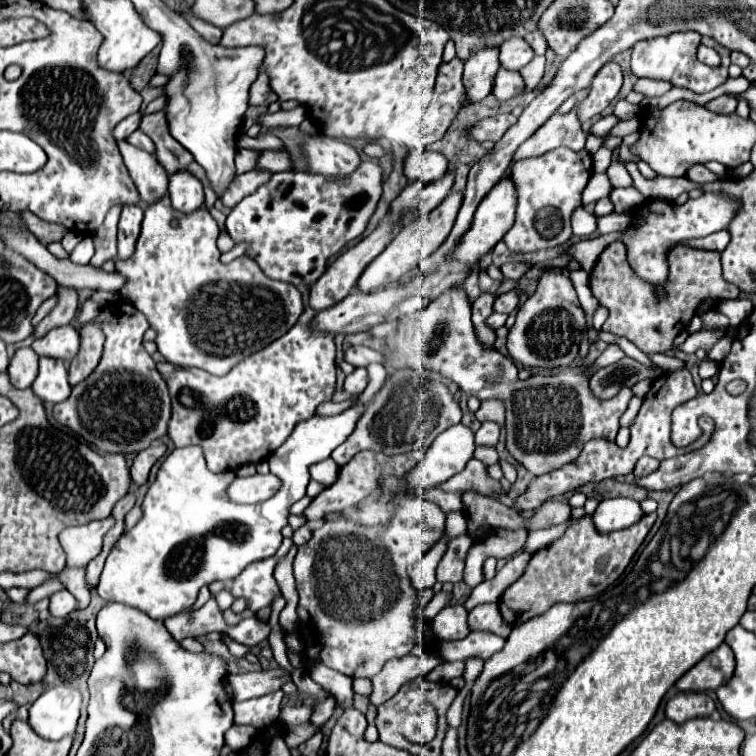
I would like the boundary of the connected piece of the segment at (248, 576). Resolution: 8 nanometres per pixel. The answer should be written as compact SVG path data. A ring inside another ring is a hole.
M267 558L267 560L257 560L255 564L249 564L235 580L231 580L229 592L233 598L245 598L247 608L251 612L257 612L265 598L275 598L279 594L277 582L273 578L273 568L277 560Z

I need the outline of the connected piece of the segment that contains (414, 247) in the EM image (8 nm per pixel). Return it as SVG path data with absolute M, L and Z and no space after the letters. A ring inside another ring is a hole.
M451 190L449 196L429 214L427 222L425 222L425 216L421 216L415 222L411 222L409 226L403 226L399 230L399 234L391 240L391 244L365 268L365 272L361 274L361 278L357 282L357 288L361 292L373 292L385 284L391 284L391 282L407 276L411 270L415 270L421 260L429 258L447 240L447 236L453 228L453 222L457 218L457 212L461 208L461 202L463 202L463 192Z

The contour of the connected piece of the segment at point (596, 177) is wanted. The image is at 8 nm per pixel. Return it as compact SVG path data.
M593 174L587 182L587 188L583 190L583 206L609 196L609 192L611 192L609 178L605 174Z

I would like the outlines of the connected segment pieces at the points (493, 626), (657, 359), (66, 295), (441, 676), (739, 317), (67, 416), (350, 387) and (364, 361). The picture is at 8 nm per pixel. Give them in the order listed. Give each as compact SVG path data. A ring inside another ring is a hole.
M493 602L479 604L469 612L469 628L471 630L489 630L503 638L507 638L511 632L511 626L505 624L499 614L499 606Z
M651 354L651 360L665 372L665 370L683 370L685 362L675 358L675 356L667 356L667 354Z
M59 286L57 288L57 294L59 294L59 302L57 306L37 324L35 332L33 332L33 338L39 340L43 338L49 330L53 328L59 328L59 326L65 326L71 322L71 318L75 316L75 310L77 310L77 292L73 288L65 288L65 286Z
M441 662L435 670L427 674L429 682L449 682L451 678L457 678L463 674L463 662Z
M737 298L737 300L719 300L711 310L719 310L723 314L729 312L729 322L733 328L737 328L753 310L751 300L747 298Z
M115 302L101 308L91 324L101 328L107 338L103 358L95 372L77 384L65 402L55 406L53 414L101 452L141 452L153 440L167 434L171 416L167 384L159 376L153 358L141 346L143 334L149 328L147 318L133 304Z
M355 368L347 378L345 378L345 390L349 394L359 394L367 388L367 370L365 368Z
M349 346L345 348L345 362L353 366L367 366L371 362L381 362L381 354L367 346Z

